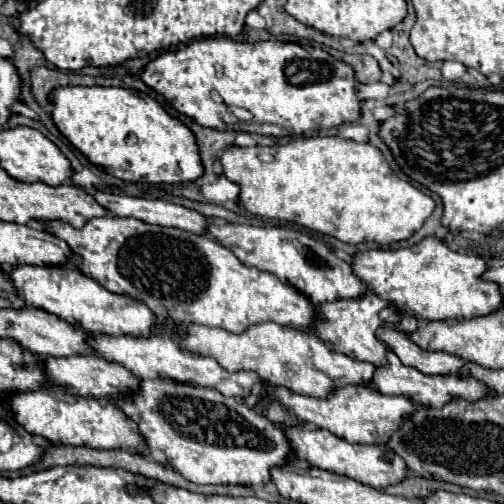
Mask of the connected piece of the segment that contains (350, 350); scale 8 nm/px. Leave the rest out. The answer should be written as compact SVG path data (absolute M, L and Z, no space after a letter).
M372 290L366 292L358 300L336 300L330 304L320 304L316 308L318 320L314 324L314 332L322 340L332 342L334 350L348 354L350 358L360 358L360 360L372 362L374 366L386 366L388 364L388 360L386 360L388 346L384 346L384 342L380 342L376 338L376 330L386 326L386 322L378 314L380 314L380 310L384 310L388 306L390 306L390 302L378 298Z

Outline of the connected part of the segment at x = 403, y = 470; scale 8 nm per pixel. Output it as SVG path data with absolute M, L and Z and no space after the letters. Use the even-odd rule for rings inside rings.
M302 424L296 428L286 428L286 436L292 442L296 460L304 460L314 468L322 468L322 470L328 470L334 474L348 476L352 480L358 480L358 482L378 488L378 490L382 490L390 484L398 484L408 476L406 462L398 454L392 454L392 450L386 450L384 446L350 444L350 442L334 436L328 430L316 430L308 424Z

